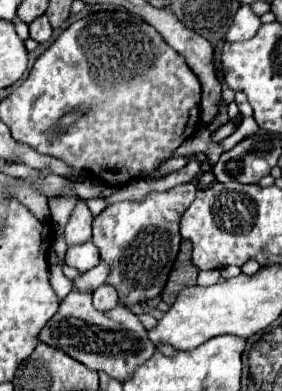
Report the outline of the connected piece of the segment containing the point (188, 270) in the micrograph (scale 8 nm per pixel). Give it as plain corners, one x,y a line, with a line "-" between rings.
182,241
180,245
180,253
178,253
178,259
174,263
174,269
168,277
168,283
166,283
166,289
162,291
162,301
172,305
178,291
182,291
184,287
192,287
196,285
196,277
200,273
198,267
194,267
192,259
192,247
190,247
190,241

